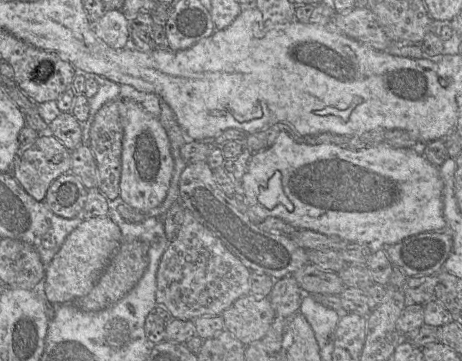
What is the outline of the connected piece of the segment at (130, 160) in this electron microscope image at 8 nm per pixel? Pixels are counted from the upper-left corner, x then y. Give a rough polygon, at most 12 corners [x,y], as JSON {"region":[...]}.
{"region":[[123,99],[119,196],[149,213],[174,169],[159,119]]}

